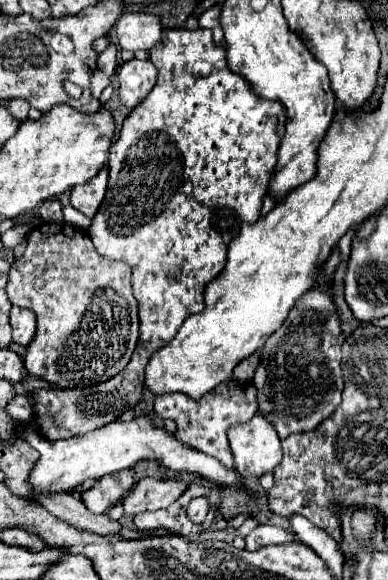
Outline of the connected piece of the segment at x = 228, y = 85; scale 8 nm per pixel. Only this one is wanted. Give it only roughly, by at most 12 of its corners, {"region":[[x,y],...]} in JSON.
{"region":[[164,29],[88,235],[132,267],[138,347],[36,389],[50,441],[136,407],[260,219],[286,113],[210,31]]}

